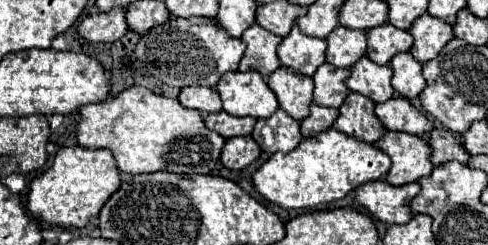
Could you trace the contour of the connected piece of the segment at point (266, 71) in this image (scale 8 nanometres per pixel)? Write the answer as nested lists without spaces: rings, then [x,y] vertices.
[[[255,23],[243,33],[241,39],[247,43],[247,49],[239,63],[239,71],[257,71],[263,77],[269,77],[281,67],[281,61],[277,57],[277,45],[281,43],[281,37],[265,31]]]

